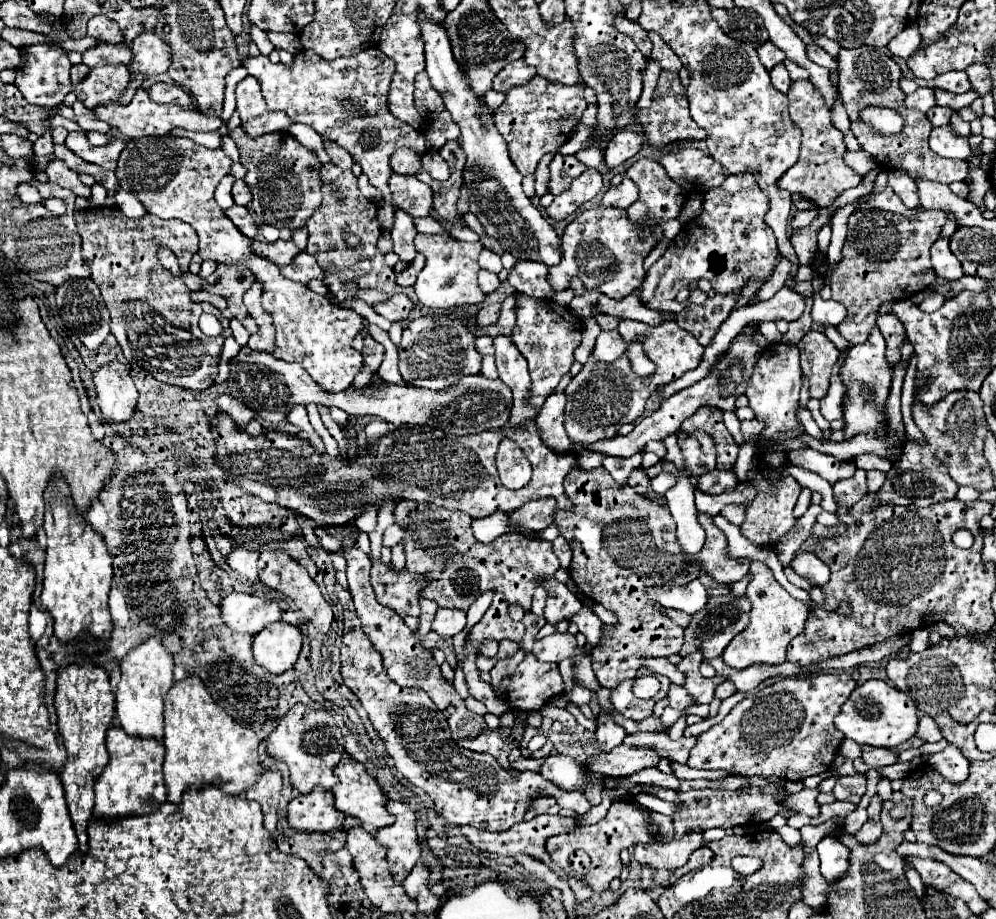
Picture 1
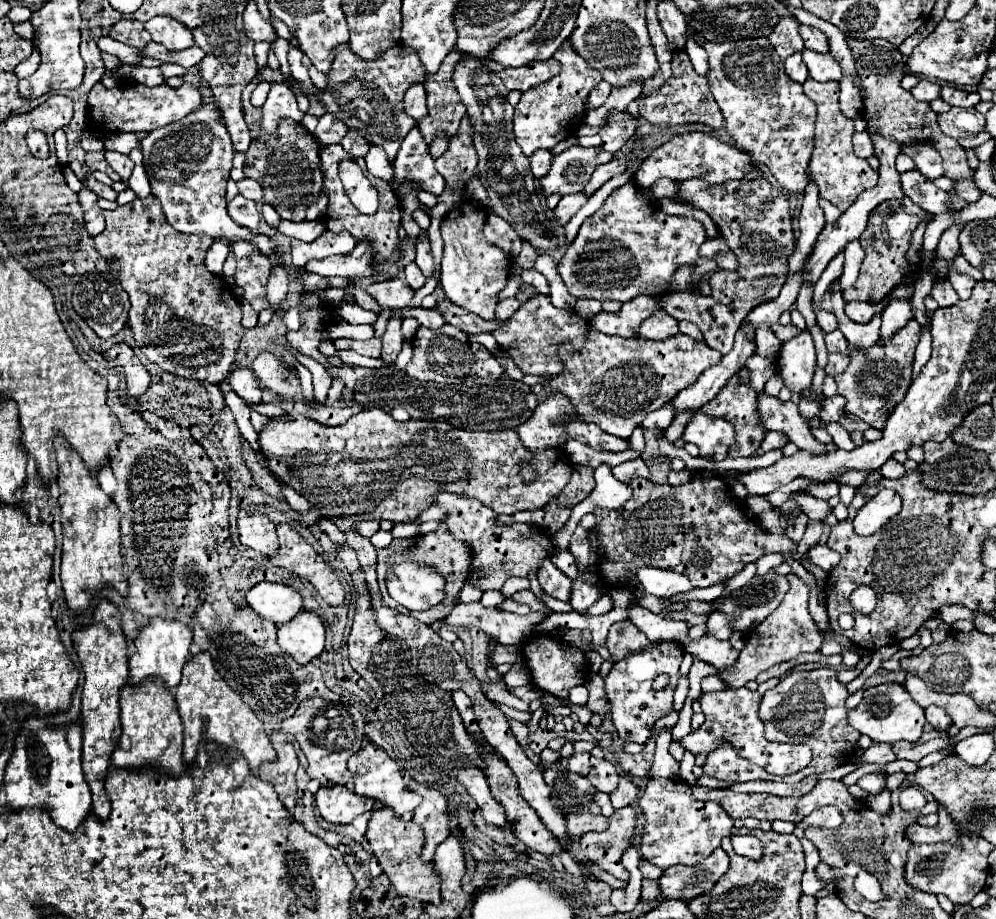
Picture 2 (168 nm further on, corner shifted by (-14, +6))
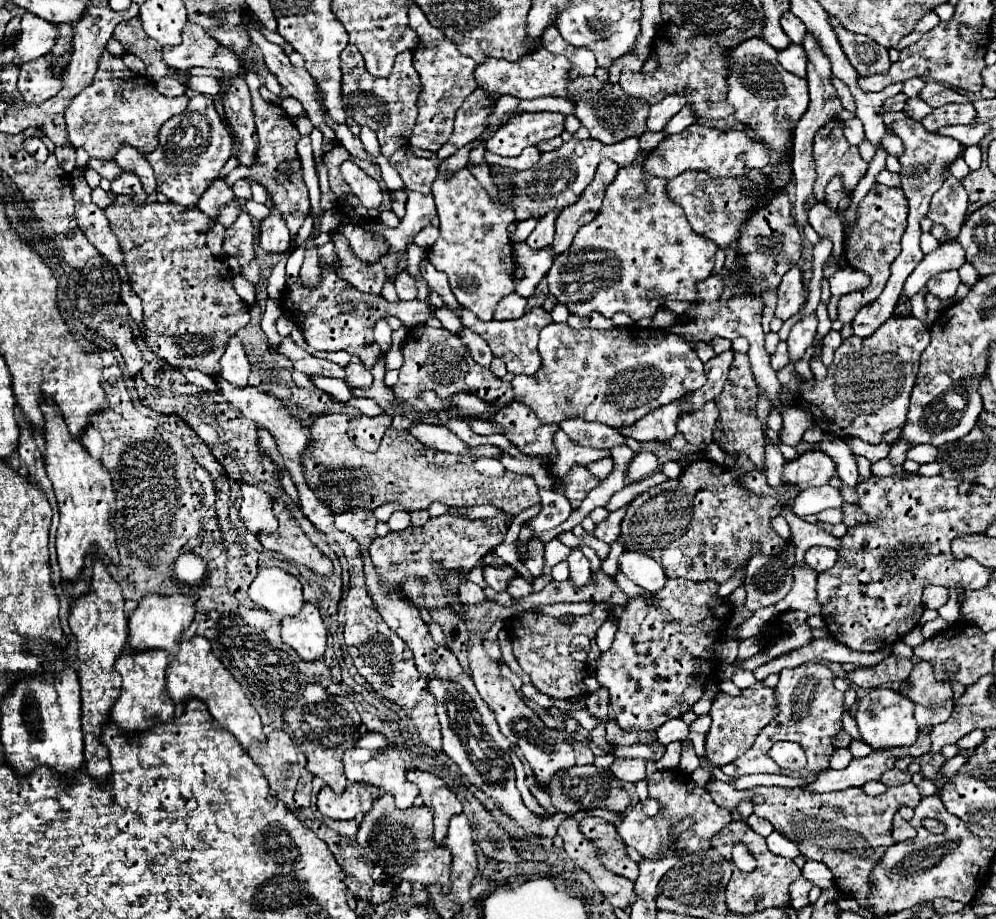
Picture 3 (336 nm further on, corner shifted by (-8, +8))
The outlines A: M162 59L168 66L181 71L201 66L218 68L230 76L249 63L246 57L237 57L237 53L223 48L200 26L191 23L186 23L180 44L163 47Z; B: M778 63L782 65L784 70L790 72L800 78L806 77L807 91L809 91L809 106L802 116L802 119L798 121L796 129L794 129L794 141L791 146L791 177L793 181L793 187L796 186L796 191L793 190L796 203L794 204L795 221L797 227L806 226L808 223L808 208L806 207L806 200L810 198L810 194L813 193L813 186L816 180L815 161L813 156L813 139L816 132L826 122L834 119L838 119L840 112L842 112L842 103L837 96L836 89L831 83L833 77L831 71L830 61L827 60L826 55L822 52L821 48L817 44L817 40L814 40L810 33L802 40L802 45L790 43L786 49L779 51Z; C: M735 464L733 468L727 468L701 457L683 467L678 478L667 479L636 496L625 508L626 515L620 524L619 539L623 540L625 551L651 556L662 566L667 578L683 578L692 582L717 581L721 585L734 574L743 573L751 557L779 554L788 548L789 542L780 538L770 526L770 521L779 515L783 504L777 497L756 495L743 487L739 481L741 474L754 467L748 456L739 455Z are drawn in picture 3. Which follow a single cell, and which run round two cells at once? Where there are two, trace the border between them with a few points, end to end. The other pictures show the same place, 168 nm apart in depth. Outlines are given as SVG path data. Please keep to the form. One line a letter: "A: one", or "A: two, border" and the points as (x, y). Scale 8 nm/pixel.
A: one
B: two, border (802, 45), (806, 54), (805, 76)
C: one

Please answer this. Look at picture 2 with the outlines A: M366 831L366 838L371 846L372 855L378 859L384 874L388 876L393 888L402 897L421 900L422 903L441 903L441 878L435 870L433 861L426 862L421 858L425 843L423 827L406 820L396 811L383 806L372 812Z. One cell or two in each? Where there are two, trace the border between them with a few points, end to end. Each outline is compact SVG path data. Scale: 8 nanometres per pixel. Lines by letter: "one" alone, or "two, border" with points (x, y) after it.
A: one

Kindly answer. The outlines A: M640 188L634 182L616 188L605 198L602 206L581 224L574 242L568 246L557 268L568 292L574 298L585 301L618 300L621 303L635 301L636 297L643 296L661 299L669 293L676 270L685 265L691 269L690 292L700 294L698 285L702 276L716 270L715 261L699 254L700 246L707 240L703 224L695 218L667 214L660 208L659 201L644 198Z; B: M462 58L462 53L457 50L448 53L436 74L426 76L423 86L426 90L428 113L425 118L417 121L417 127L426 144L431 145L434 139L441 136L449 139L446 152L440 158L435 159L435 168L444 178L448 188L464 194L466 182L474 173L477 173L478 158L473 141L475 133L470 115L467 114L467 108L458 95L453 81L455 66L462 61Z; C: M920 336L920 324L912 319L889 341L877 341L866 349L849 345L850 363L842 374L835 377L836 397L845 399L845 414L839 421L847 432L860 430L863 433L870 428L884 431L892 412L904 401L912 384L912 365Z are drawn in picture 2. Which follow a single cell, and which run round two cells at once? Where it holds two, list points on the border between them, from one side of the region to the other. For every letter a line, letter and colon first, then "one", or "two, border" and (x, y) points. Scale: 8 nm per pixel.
A: one
B: two, border (466, 112), (461, 117), (454, 135), (449, 139)
C: two, border (845, 413), (849, 412), (857, 416), (871, 427)

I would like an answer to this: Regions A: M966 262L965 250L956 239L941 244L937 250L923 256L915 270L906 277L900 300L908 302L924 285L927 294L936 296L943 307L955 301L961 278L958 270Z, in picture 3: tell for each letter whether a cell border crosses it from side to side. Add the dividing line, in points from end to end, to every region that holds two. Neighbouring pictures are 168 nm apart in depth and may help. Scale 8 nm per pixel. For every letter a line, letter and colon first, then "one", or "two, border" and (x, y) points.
A: two, border (957, 270), (939, 271), (932, 275), (925, 282), (925, 285)

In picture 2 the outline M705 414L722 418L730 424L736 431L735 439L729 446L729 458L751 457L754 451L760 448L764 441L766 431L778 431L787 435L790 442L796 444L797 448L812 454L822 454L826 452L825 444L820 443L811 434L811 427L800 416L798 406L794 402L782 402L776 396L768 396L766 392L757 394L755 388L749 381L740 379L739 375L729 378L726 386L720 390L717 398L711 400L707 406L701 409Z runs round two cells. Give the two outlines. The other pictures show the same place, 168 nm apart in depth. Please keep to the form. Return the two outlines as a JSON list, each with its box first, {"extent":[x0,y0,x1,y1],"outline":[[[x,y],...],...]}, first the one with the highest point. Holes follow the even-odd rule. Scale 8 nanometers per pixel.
[{"extent":[701,375,766,458],"outline":[[[739,375],[729,378],[728,383],[720,390],[717,398],[711,400],[701,411],[716,416],[716,418],[722,418],[732,424],[736,436],[732,445],[729,446],[729,458],[751,457],[764,441],[766,431],[757,411],[757,392],[749,381],[740,379]]]},{"extent":[757,392,826,454],"outline":[[[766,392],[757,394],[757,411],[765,431],[778,431],[787,435],[797,448],[812,454],[826,452],[825,444],[820,443],[811,434],[811,427],[800,416],[798,406],[794,402],[782,402],[776,396],[768,396]]]}]

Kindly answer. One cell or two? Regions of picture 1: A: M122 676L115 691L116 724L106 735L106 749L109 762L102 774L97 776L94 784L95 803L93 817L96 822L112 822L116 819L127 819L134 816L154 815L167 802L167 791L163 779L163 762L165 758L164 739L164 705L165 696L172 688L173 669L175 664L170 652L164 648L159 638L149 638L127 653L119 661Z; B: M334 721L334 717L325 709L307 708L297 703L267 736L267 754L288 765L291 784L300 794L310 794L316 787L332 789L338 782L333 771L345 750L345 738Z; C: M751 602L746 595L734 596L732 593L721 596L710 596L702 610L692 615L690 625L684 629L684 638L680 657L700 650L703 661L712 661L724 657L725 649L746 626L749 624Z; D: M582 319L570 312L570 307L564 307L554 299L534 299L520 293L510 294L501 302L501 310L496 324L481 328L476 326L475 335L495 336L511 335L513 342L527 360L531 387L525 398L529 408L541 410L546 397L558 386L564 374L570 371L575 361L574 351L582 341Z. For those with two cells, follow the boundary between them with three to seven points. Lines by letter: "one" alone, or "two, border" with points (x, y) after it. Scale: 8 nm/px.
A: two, border (117, 722), (128, 735), (162, 741)
B: one
C: one
D: two, border (515, 294), (516, 319), (511, 329), (511, 334)

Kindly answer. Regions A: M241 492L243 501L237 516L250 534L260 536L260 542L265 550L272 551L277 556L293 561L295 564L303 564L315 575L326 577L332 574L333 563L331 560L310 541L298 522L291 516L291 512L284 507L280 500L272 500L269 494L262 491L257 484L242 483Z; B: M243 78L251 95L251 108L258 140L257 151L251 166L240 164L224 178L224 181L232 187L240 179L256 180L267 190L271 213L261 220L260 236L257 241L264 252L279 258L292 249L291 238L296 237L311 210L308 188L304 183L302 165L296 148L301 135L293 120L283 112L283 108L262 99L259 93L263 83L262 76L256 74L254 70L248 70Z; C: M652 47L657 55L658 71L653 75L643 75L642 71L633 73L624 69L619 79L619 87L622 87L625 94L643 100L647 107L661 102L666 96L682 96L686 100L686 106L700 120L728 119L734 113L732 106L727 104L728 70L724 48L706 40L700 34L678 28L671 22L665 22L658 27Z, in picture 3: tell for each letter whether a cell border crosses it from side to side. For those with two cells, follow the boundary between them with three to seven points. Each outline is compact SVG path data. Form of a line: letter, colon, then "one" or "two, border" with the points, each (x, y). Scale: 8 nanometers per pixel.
A: two, border (274, 501), (273, 510), (277, 527), (272, 533), (262, 532), (259, 535)
B: two, border (270, 206), (272, 205), (280, 212), (281, 218), (285, 222), (291, 237)
C: one

